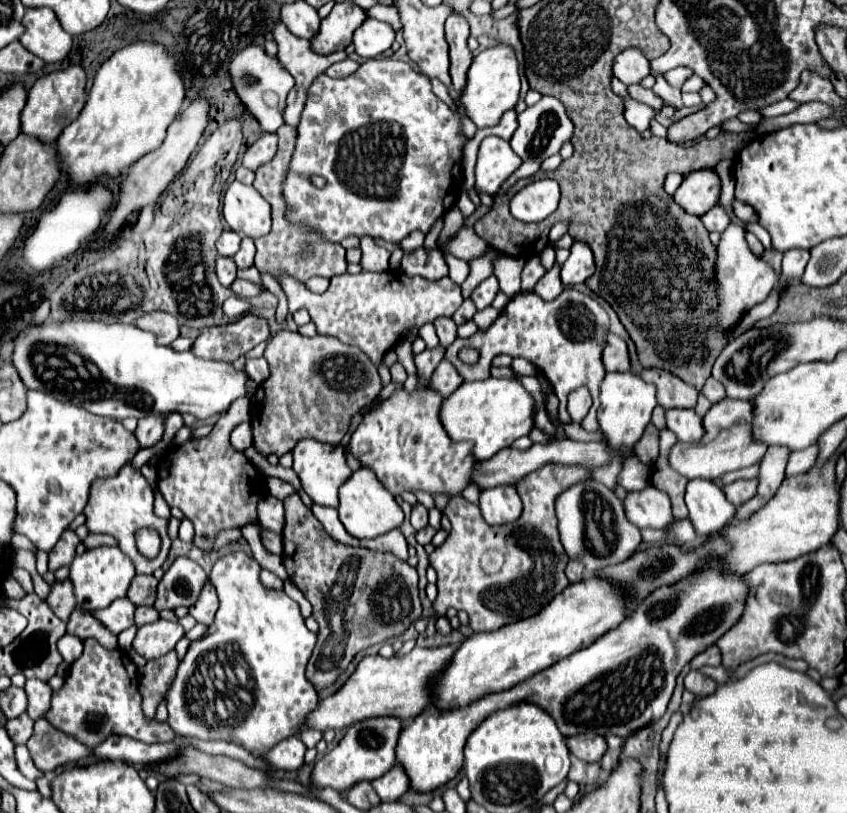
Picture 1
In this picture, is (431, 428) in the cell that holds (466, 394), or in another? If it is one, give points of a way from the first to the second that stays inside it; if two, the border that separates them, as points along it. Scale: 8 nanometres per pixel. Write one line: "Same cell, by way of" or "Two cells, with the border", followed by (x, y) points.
Two cells, with the border (446, 398), (442, 408), (440, 408), (440, 422), (443, 424), (447, 435), (453, 441), (472, 442), (472, 454), (475, 454), (478, 462)

